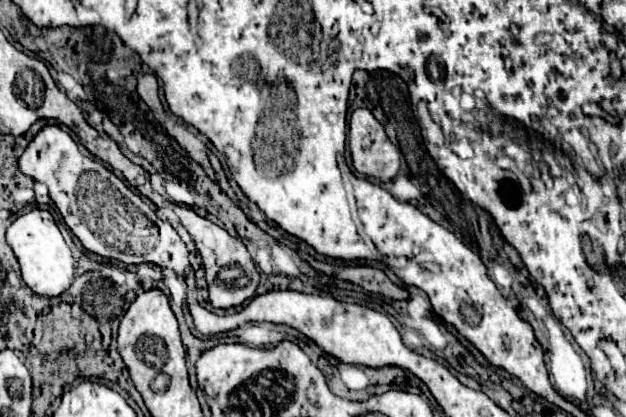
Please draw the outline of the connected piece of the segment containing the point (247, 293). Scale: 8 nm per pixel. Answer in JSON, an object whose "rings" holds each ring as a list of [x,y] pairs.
{"rings":[[[171,205],[173,211],[179,215],[183,227],[189,231],[191,239],[195,241],[203,265],[205,265],[205,277],[207,277],[207,285],[209,285],[209,301],[213,307],[237,307],[241,303],[245,303],[247,299],[251,299],[255,295],[255,289],[259,285],[259,271],[247,251],[247,247],[243,245],[241,239],[231,237],[223,227],[211,223],[209,219],[199,217],[191,207],[181,207],[181,205]]]}

